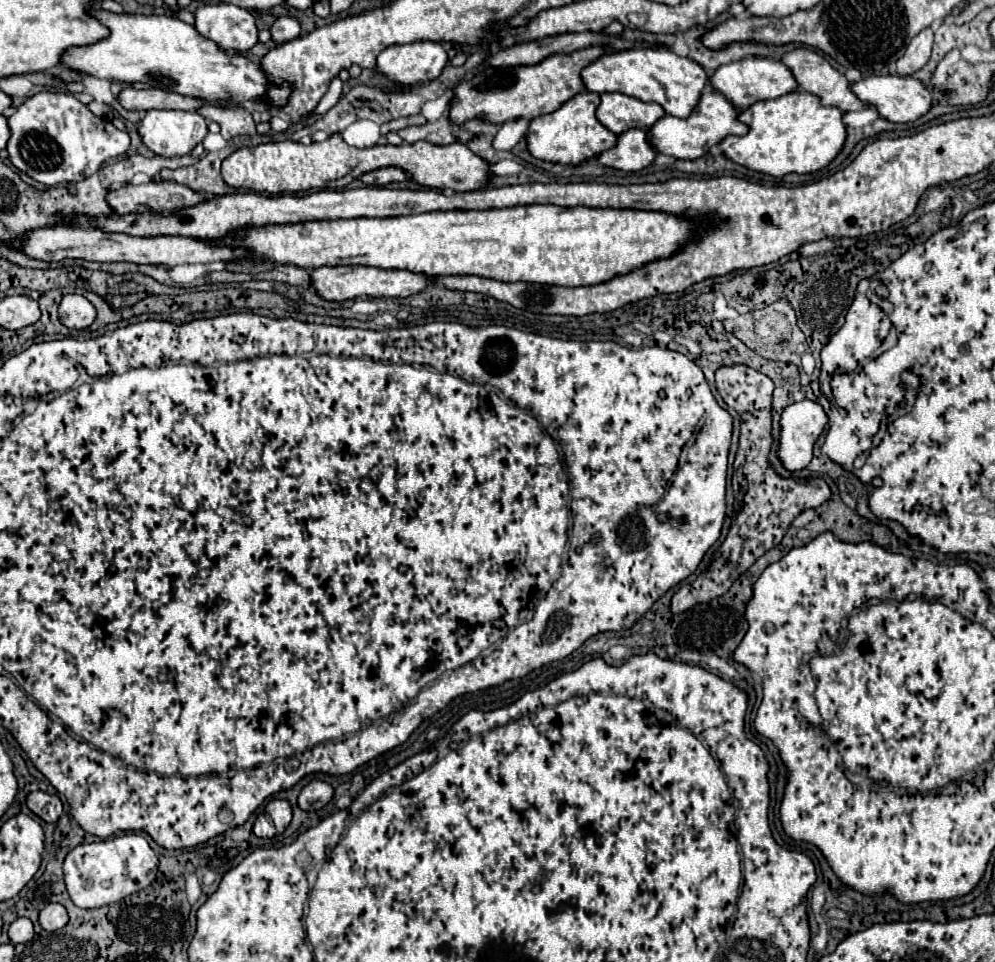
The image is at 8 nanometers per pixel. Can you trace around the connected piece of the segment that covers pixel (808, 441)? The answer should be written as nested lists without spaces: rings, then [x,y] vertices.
[[[803,399],[781,413],[781,437],[777,457],[787,471],[801,471],[811,463],[813,445],[823,433],[827,417],[815,401]]]

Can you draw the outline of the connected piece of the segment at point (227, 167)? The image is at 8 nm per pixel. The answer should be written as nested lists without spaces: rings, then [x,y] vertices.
[[[331,135],[327,141],[321,143],[311,143],[311,145],[303,145],[303,143],[295,143],[295,141],[281,141],[281,143],[265,143],[265,145],[257,145],[257,147],[243,147],[237,149],[235,153],[231,153],[221,167],[223,179],[227,185],[237,187],[237,189],[247,189],[247,191],[255,191],[255,193],[267,193],[267,195],[281,195],[281,193],[299,193],[299,191],[319,191],[319,189],[329,189],[335,183],[339,183],[339,187],[343,187],[345,179],[351,181],[349,177],[361,177],[369,171],[375,169],[383,169],[383,167],[399,167],[403,169],[417,185],[421,187],[433,187],[433,189],[453,189],[453,191],[475,191],[479,189],[483,183],[487,183],[489,179],[489,163],[485,163],[481,157],[477,157],[471,149],[467,149],[463,143],[451,143],[451,145],[433,145],[427,141],[417,141],[413,145],[403,143],[399,147],[395,145],[375,145],[369,149],[359,149],[359,147],[351,147],[347,145],[341,135]]]

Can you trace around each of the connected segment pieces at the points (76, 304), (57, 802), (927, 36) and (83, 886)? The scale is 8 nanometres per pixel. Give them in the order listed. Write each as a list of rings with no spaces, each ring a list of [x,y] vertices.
[[[65,295],[59,305],[59,321],[69,329],[83,330],[95,319],[95,307],[83,295]]]
[[[43,791],[29,793],[27,795],[27,807],[35,815],[39,815],[45,823],[57,823],[59,815],[63,811],[61,799],[57,795],[49,795],[49,793],[43,793]]]
[[[923,29],[907,47],[907,53],[897,61],[897,75],[913,75],[923,69],[931,57],[933,31]]]
[[[125,833],[99,843],[75,847],[63,863],[65,885],[71,901],[81,909],[117,903],[123,897],[143,891],[157,877],[157,855],[139,833]]]

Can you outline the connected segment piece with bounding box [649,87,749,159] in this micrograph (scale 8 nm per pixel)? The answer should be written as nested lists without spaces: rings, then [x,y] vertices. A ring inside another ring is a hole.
[[[705,87],[701,95],[701,103],[693,109],[693,115],[687,119],[679,119],[673,115],[665,115],[649,129],[649,141],[653,147],[657,147],[659,153],[677,157],[677,159],[699,159],[703,157],[711,147],[719,145],[729,135],[745,135],[749,127],[739,121],[741,111],[719,91],[711,93],[711,87]]]

